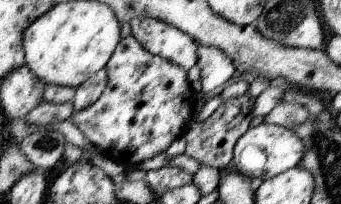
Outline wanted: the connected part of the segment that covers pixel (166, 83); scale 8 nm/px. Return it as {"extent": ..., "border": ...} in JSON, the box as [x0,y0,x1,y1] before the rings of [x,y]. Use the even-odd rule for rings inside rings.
{"extent":[71,34,199,167],"border":[[[131,34],[115,47],[107,69],[107,84],[101,96],[87,108],[72,115],[71,121],[85,135],[93,147],[124,167],[136,167],[166,151],[176,138],[185,135],[192,124],[199,94],[191,88],[187,71],[159,55],[147,52]]]}

